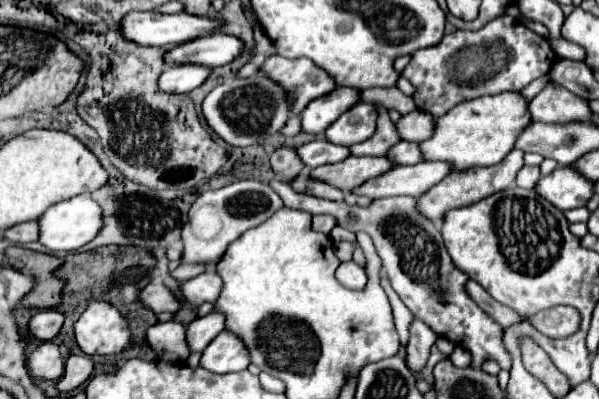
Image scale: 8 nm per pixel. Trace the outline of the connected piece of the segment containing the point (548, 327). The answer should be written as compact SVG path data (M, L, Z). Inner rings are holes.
M554 306L544 312L538 312L532 318L532 324L550 338L568 338L580 326L580 314L572 306Z

